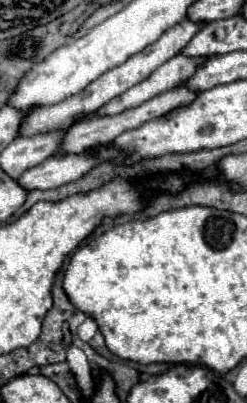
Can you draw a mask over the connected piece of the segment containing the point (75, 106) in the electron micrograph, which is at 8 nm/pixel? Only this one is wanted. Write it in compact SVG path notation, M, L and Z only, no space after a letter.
M184 19L182 23L174 25L172 29L168 29L156 43L148 45L144 51L132 55L128 61L124 61L122 65L106 71L102 77L98 77L96 81L92 81L86 89L82 89L82 93L76 93L74 97L68 97L66 101L60 101L58 105L48 105L48 107L40 107L36 109L34 113L30 113L22 127L20 127L20 135L36 135L36 133L44 133L44 131L50 131L50 129L68 129L74 119L86 115L86 113L94 113L98 107L102 107L106 101L110 101L112 97L124 93L126 89L130 89L132 85L136 85L138 81L144 81L156 67L160 67L162 63L166 63L170 57L178 55L188 43L190 39L204 27L204 23L196 23L196 21L190 21L190 19Z

